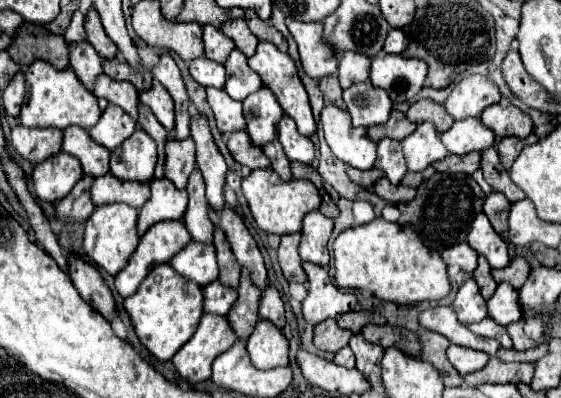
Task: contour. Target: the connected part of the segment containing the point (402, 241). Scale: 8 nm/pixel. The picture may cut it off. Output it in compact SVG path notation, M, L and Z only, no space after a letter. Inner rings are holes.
M374 218L368 224L338 234L334 240L334 266L338 286L368 290L376 298L394 304L440 300L450 292L446 264L440 254L422 244L414 228L402 228L384 218Z

